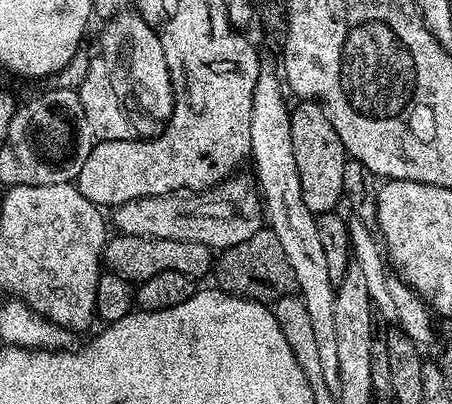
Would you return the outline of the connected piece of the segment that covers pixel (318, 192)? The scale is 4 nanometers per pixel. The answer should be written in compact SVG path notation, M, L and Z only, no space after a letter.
M300 100L291 109L290 138L294 142L294 162L298 166L298 182L302 182L302 202L313 214L337 211L336 203L345 195L343 166L346 153L338 138L338 130L330 124L330 118L322 105L314 100Z

